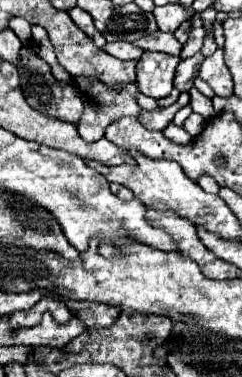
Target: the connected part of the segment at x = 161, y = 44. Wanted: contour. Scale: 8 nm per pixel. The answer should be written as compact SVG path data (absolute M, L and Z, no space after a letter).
M155 31L153 35L137 39L135 45L145 51L161 51L161 53L169 53L169 55L179 55L183 49L183 45L177 41L177 37L173 33L161 33L161 31Z

